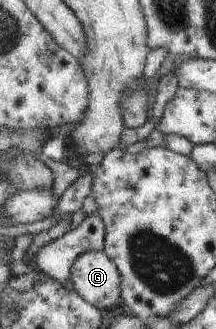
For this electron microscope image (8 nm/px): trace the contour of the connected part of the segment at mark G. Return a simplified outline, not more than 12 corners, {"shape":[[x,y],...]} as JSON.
{"shape":[[106,251],[82,254],[74,290],[100,310],[122,300],[121,276]]}

